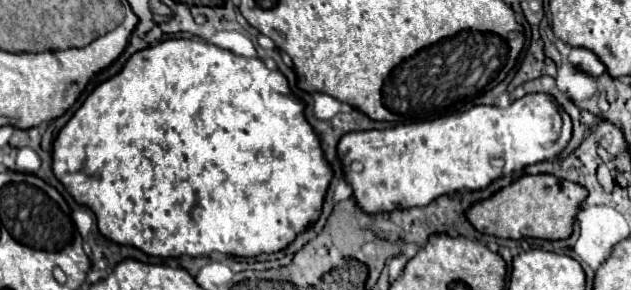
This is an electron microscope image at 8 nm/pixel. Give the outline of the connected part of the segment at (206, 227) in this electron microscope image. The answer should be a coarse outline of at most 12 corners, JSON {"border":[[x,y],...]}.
{"border":[[137,51],[57,135],[107,239],[257,257],[333,179],[281,71]]}

